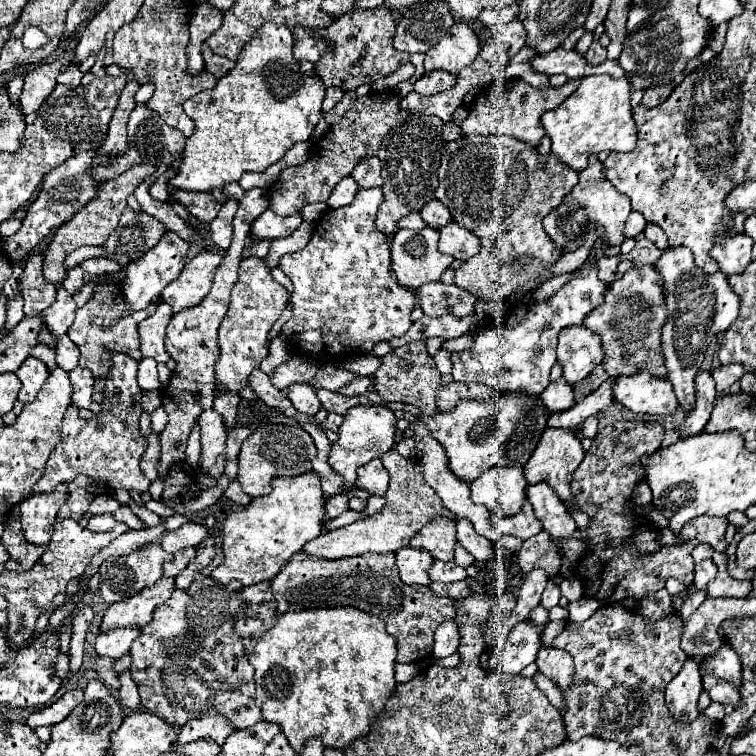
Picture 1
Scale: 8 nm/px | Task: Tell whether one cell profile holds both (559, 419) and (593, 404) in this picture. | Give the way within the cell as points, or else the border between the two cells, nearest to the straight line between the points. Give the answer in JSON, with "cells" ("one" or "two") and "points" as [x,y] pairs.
{"cells":"one","points":[[576,412]]}

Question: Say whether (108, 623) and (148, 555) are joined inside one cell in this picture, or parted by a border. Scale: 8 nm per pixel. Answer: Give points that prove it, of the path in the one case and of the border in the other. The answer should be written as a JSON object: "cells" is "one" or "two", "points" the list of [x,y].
{"cells":"two","points":[[108,605],[122,602],[125,598],[135,597],[135,594],[146,589],[146,587],[154,586],[155,582],[158,582],[164,575]]}

